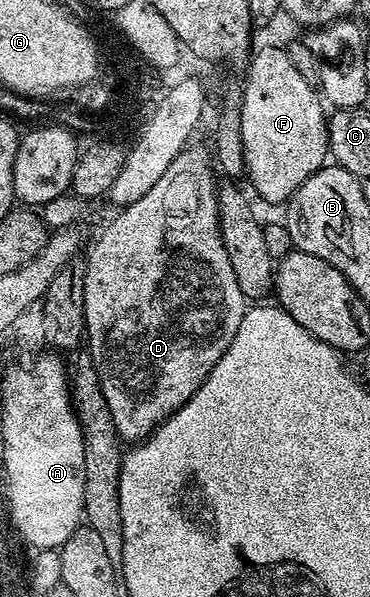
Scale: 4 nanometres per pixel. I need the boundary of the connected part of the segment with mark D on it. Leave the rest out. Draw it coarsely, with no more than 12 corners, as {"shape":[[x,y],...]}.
{"shape":[[191,145],[102,230],[85,345],[138,444],[248,299]]}

